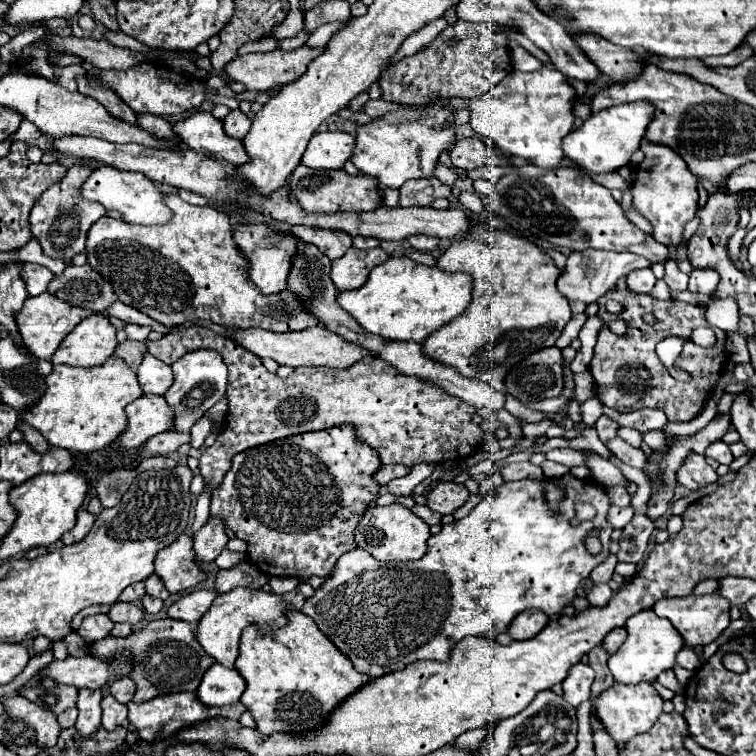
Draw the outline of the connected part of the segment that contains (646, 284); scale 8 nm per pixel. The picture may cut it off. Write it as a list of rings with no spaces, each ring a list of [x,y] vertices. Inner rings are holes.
[[[639,269],[639,271],[631,271],[631,275],[627,275],[627,283],[629,289],[635,293],[649,293],[655,285],[657,277],[653,275],[651,269]]]

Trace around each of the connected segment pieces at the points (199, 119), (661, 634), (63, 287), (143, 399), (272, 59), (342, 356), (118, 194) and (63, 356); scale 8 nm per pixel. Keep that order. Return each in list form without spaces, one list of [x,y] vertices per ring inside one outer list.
[[[197,111],[195,115],[177,121],[173,125],[173,131],[183,139],[183,143],[187,143],[193,151],[199,151],[203,155],[225,159],[235,165],[249,161],[243,141],[225,135],[223,121],[215,119],[207,111]]]
[[[647,609],[647,611],[631,615],[627,619],[625,629],[627,629],[625,643],[619,647],[615,655],[609,657],[609,669],[617,683],[635,685],[641,681],[655,681],[661,671],[675,667],[675,655],[681,651],[685,641],[679,635],[679,631],[675,631],[669,619],[661,619],[651,609]]]
[[[89,263],[83,267],[67,265],[61,275],[55,275],[47,291],[71,305],[91,311],[105,311],[117,301],[109,281],[105,281]]]
[[[141,395],[133,403],[129,403],[125,411],[129,417],[129,425],[117,441],[127,449],[137,449],[147,443],[149,437],[171,431],[175,423],[171,405],[167,405],[165,397],[159,395]]]
[[[299,47],[295,51],[281,51],[281,49],[273,49],[269,53],[249,53],[249,55],[241,55],[237,59],[233,59],[227,67],[225,73],[237,81],[243,83],[249,91],[271,91],[273,87],[285,87],[293,81],[297,81],[305,71],[307,65],[317,59],[321,53],[325,51],[325,47]]]
[[[311,327],[307,331],[295,331],[295,333],[273,333],[273,331],[263,331],[263,329],[247,329],[247,331],[231,329],[231,333],[235,335],[235,341],[243,343],[243,347],[247,347],[251,353],[255,353],[259,357],[271,357],[279,365],[291,365],[291,367],[301,367],[301,365],[319,367],[319,365],[323,365],[323,367],[333,367],[333,369],[347,369],[353,363],[361,361],[363,357],[373,357],[371,351],[367,351],[367,349],[363,349],[351,341],[345,341],[341,335],[335,335],[333,331],[329,331],[325,327]]]
[[[97,167],[89,179],[81,187],[83,197],[99,201],[107,209],[115,209],[121,213],[121,219],[135,225],[161,225],[171,221],[171,209],[165,205],[165,195],[157,189],[157,185],[147,179],[143,173],[119,171],[115,167]]]
[[[105,315],[85,317],[59,345],[53,355],[53,365],[67,363],[73,367],[103,365],[115,351],[117,329]]]

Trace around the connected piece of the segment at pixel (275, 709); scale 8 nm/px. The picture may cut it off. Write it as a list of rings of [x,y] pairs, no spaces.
[[[291,611],[287,617],[287,625],[271,635],[259,635],[257,629],[247,627],[235,661],[235,669],[247,683],[241,703],[251,711],[263,735],[303,735],[321,727],[335,707],[371,679],[355,671],[353,663],[319,631],[311,617],[301,611]]]

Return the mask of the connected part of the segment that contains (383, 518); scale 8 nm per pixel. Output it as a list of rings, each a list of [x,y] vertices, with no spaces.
[[[393,503],[387,507],[369,507],[365,517],[355,527],[355,541],[361,549],[379,561],[415,561],[427,553],[427,539],[431,537],[429,525],[413,515],[411,509]]]

